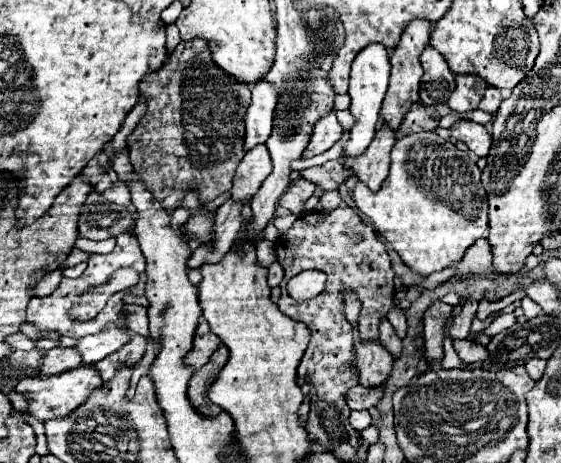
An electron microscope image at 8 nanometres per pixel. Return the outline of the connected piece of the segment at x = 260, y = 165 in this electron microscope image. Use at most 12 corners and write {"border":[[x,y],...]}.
{"border":[[264,144],[246,152],[230,190],[250,202],[270,172]]}

